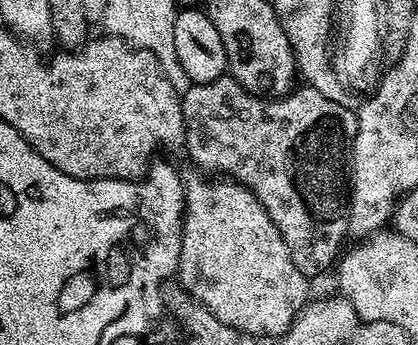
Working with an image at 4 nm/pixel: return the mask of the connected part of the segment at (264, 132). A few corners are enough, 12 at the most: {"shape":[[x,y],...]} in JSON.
{"shape":[[230,74],[182,93],[183,147],[248,187],[304,276],[349,235],[357,113]]}

